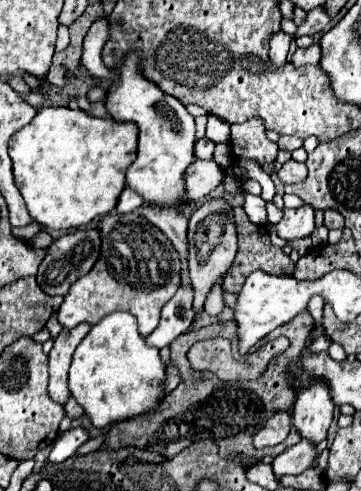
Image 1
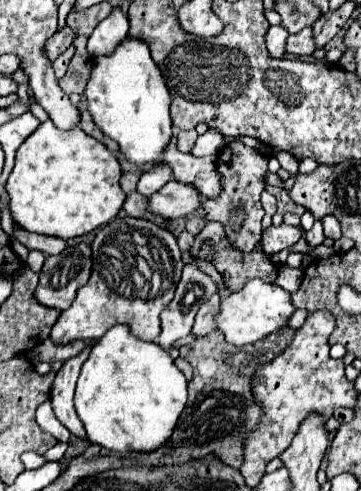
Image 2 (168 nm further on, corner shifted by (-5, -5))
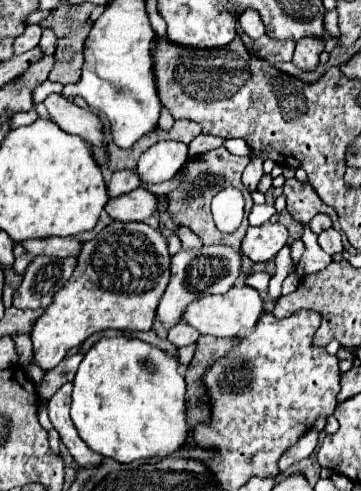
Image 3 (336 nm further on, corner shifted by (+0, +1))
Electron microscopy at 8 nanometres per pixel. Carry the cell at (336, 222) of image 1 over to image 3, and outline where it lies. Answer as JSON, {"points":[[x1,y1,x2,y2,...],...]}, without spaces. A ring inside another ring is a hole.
{"points":[[316,215,312,221,310,221,310,229,318,235,318,233,322,233,322,231,326,231,326,229,330,229,332,227,332,223,330,223,330,217,328,215]]}

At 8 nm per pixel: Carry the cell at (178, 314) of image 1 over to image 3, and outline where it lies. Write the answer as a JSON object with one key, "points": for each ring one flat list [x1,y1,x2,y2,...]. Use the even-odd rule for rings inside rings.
{"points":[[202,245,200,249,188,249,188,251,178,251,172,257,170,263,170,283,160,299,156,317,162,321,164,327,174,327,180,319,180,313,184,307,194,301,196,297,202,297,206,291,214,293,226,293,228,289,234,287,236,279,240,277,240,267,242,267,242,253,228,247,228,245]]}

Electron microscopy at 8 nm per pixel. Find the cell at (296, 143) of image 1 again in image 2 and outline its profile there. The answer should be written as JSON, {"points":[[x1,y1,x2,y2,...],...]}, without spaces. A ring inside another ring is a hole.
{"points":[[273,149,273,157,275,157,275,159,281,163,281,167,283,167,283,169,287,169,291,175,295,175,295,173,297,173,297,169,299,169,299,159,297,159,293,153]]}

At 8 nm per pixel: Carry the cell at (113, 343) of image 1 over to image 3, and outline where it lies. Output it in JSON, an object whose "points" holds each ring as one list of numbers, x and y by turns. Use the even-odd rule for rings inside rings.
{"points":[[102,337,82,359,72,393,72,421,80,439,102,457,118,463,132,463,138,459,164,459,184,447,190,433,186,425,186,383,178,371,178,359,128,337]]}

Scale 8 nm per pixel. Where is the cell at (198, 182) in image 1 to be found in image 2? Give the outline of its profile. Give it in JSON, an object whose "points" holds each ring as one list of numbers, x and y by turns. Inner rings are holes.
{"points":[[171,179,169,183,165,183,165,187,161,187,161,191,149,197,149,207,153,213,165,219,177,219,195,213,201,201,203,195,195,185,187,185]]}

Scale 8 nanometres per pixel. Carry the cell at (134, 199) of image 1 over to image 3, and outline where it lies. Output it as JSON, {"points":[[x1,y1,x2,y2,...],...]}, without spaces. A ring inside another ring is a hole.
{"points":[[158,141,140,155,136,173,142,183,160,183,172,179,188,161,188,145,180,141]]}

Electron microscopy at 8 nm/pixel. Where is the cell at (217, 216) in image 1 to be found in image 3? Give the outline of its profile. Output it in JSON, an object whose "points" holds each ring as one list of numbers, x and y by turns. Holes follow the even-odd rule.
{"points":[[174,325,170,331,168,331,168,341,174,343,176,347,186,347,190,343,196,343,198,341,198,335,196,329,192,329,190,325]]}

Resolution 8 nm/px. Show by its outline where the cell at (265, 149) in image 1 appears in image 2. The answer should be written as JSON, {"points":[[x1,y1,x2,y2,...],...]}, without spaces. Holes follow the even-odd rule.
{"points":[[237,137,233,143,229,143,221,155,217,157,217,171,221,173,221,185,223,185,223,191,217,199,205,199,203,205,205,205,205,217,211,219,211,221,221,221,229,231,227,231,227,237,229,241,233,241,233,245,241,251,253,251,253,247,257,245,257,241,261,241,261,219,265,215,263,207,261,207,261,201,259,201,259,195,261,191,265,189,265,175,267,175,267,157,247,145,241,143,241,139],[237,209,243,209,243,215,245,215,245,221,241,225,241,229,233,229,231,227,231,215,237,211]]}

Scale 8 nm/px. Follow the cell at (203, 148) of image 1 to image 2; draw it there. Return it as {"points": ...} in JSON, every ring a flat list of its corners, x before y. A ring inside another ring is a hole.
{"points":[[175,139,169,145,169,151,165,151,165,163,173,169,173,175,177,181,193,183,199,187,199,191,205,197,219,197,221,187,221,175,217,171,215,159,195,157,192,154,184,154,175,149]]}

